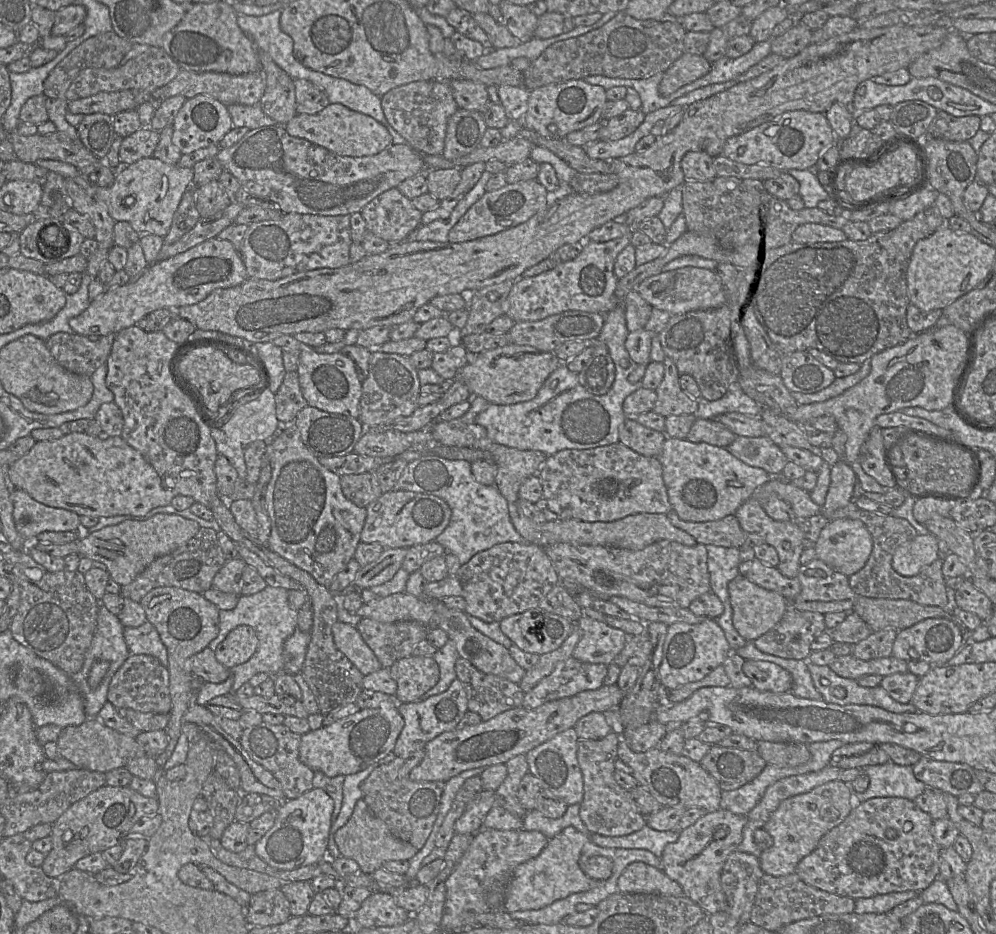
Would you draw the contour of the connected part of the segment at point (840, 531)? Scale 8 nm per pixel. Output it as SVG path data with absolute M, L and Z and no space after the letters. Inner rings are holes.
M830 520L814 549L818 559L850 577L867 563L873 550L872 536L861 520Z

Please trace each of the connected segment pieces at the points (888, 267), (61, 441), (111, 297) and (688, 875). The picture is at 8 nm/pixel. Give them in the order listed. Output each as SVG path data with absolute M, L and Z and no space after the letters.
M931 206L919 212L913 218L903 221L896 229L880 231L872 234L868 239L863 241L847 239L840 242L822 242L814 244L801 244L791 241L762 260L763 272L755 288L755 294L765 329L774 346L782 355L817 349L831 356L839 363L862 364L866 360L870 360L873 355L906 342L915 335L908 327L906 318L907 307L910 304L907 292L907 268L912 250L919 240L931 236L945 223L946 220L940 215L938 209L935 206Z
M72 432L56 440L36 442L28 453L10 465L9 477L16 489L24 490L37 502L70 510L79 516L145 516L154 508L170 505L175 497L162 487L152 465L121 436L90 436Z
M219 237L211 238L166 260L150 263L147 271L135 282L106 288L90 302L86 310L71 318L69 325L76 334L83 336L116 334L136 325L155 310L177 310L196 304L213 290L237 286L247 278L244 262L234 245Z
M718 809L706 813L693 825L680 832L677 841L665 846L661 855L662 870L677 881L685 896L697 903L707 915L727 908L727 897L721 886L721 873L727 858L742 842L746 815Z

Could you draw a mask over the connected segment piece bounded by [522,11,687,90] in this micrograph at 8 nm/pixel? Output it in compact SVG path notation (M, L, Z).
M625 11L601 27L586 34L560 40L547 47L524 70L524 86L528 90L569 80L601 75L610 78L647 79L664 73L683 53L686 30L675 16L668 13L659 18L638 20Z

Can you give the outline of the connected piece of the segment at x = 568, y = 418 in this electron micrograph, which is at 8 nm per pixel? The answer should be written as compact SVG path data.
M623 300L618 306L605 315L605 322L598 339L603 341L615 366L615 380L610 390L605 395L594 395L588 392L580 383L578 373L567 368L562 363L544 382L535 398L529 401L511 405L490 404L489 407L478 414L476 423L483 426L487 431L487 437L498 444L518 450L540 451L546 456L551 456L564 449L590 449L606 446L619 442L619 431L627 417L623 411L623 403L626 397L642 387L642 383L630 383L628 376L631 372L626 371L620 364L622 359L628 360L632 365L635 363L625 348L625 341L629 334L626 326L625 307Z

